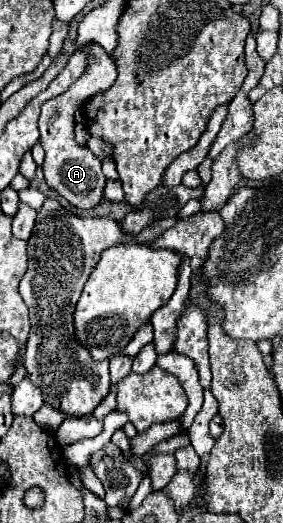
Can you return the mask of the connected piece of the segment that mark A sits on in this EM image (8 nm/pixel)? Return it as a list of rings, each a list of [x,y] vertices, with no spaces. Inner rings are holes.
[[[90,43],[88,47],[90,47],[90,65],[84,77],[80,77],[66,93],[46,101],[42,105],[38,121],[39,143],[46,151],[44,159],[46,183],[50,189],[54,189],[58,195],[62,195],[70,205],[78,209],[94,209],[102,201],[106,177],[100,169],[102,161],[90,149],[84,149],[74,141],[74,113],[76,107],[82,107],[82,101],[86,97],[92,97],[98,91],[106,91],[116,77],[116,69],[114,63],[110,63],[108,53],[98,43]]]

